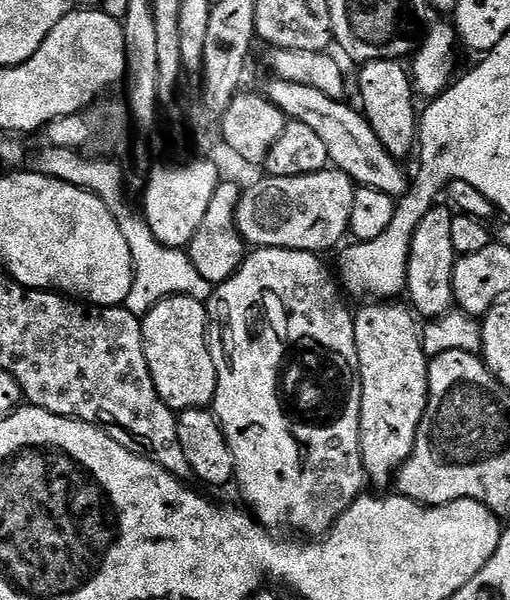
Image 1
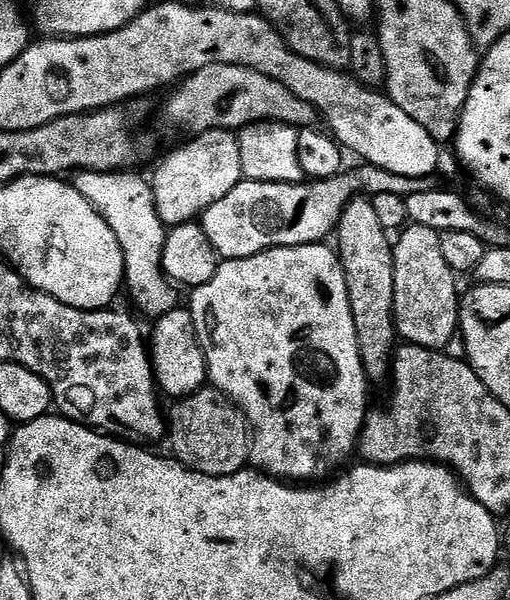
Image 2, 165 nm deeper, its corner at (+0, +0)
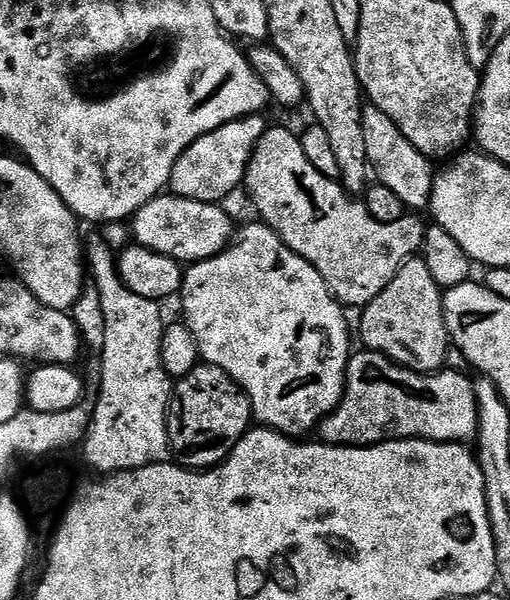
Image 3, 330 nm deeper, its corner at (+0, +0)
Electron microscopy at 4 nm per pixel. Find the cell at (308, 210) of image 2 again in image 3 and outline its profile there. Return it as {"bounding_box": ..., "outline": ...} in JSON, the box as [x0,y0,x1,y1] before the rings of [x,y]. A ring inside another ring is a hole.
{"bounding_box":[130,194,234,266],"outline":[[[161,194],[146,202],[130,220],[130,232],[135,243],[158,254],[173,256],[191,266],[197,260],[209,260],[223,252],[234,240],[232,216],[220,204],[194,202],[181,196]]]}

